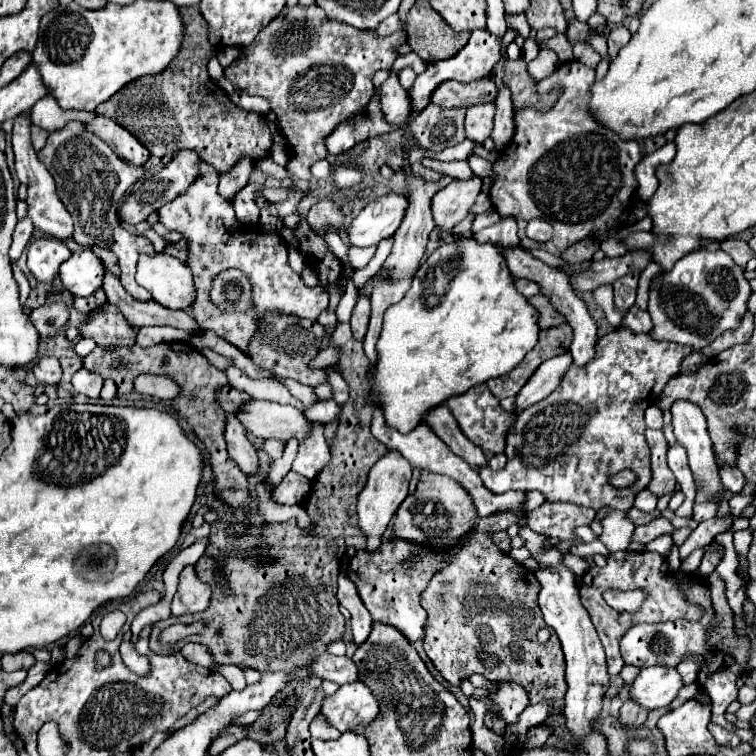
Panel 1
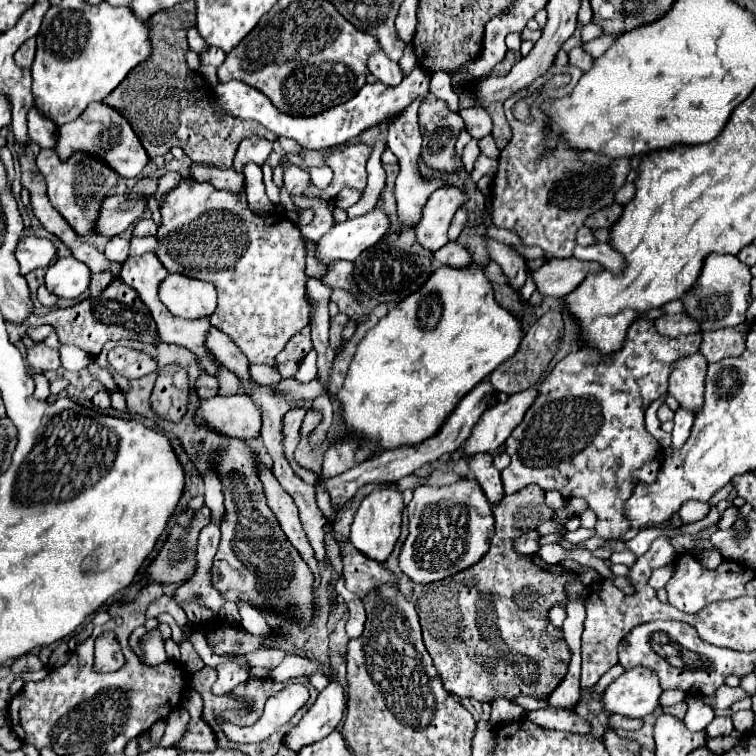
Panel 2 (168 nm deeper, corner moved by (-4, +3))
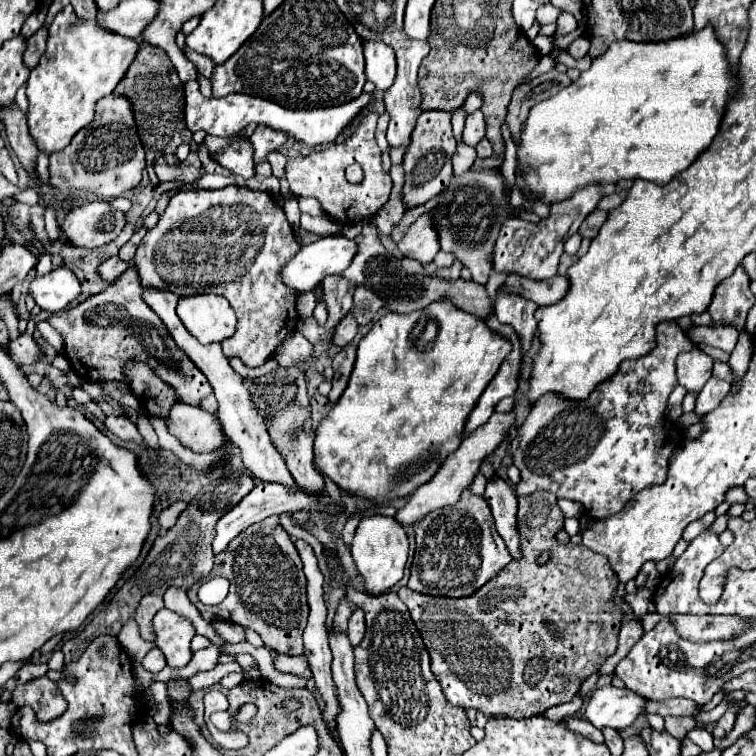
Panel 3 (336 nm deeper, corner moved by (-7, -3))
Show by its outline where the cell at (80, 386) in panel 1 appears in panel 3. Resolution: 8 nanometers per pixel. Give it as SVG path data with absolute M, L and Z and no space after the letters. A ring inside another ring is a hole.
M107 415L107 417L105 417L105 425L107 425L109 431L113 431L115 435L119 435L119 437L123 437L123 439L141 441L141 435L137 433L135 423L129 421L129 419L123 417L123 415Z

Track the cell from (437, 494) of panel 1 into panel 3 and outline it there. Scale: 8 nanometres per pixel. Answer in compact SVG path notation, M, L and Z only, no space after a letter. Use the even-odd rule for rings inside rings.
M469 489L463 491L461 499L443 509L435 509L413 525L417 537L417 551L411 565L409 587L427 595L465 597L487 583L499 569L503 569L511 555L501 537L493 537L493 517L487 501L473 495Z

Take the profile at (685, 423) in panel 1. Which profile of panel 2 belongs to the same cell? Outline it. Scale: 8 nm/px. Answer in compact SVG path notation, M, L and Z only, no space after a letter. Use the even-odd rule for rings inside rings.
M702 353L686 355L676 361L672 375L668 379L668 393L680 401L680 407L698 411L704 403L704 377L708 361Z

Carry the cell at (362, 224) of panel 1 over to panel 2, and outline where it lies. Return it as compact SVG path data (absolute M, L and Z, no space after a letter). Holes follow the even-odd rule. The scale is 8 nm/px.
M378 207L362 217L346 219L316 241L316 259L326 267L342 259L354 261L364 249L376 245L386 235L388 227L390 221Z

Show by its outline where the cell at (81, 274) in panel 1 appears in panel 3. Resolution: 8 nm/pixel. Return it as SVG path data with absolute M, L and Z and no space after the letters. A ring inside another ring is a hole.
M59 267L51 271L49 275L35 277L29 285L29 291L33 293L37 305L49 313L57 313L65 307L69 307L81 293L81 281L77 275L67 269Z

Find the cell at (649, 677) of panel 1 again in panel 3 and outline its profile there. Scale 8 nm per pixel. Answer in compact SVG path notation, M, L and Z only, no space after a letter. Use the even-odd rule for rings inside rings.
M607 685L607 687L595 689L595 693L589 697L585 715L599 729L613 727L621 731L635 723L635 719L645 711L645 705L647 705L647 699L641 697L639 693L633 693L627 687L619 689L619 687Z

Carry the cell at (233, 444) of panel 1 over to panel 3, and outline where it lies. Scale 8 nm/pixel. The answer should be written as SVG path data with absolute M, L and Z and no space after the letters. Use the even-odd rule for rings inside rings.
M293 539L299 555L301 555L301 561L303 561L303 569L305 569L305 577L307 577L307 597L309 597L309 619L307 619L307 627L303 631L303 643L305 643L305 657L309 661L309 667L313 671L313 677L317 681L317 687L325 699L325 707L323 707L323 719L327 723L327 727L331 729L333 733L333 727L335 727L335 717L339 713L339 705L337 705L337 697L335 697L335 685L333 685L333 679L331 679L331 661L333 661L333 655L331 655L331 649L329 649L329 629L327 629L327 607L325 607L325 601L323 601L323 573L319 569L319 563L317 563L317 557L311 549L309 543L305 543L303 539Z

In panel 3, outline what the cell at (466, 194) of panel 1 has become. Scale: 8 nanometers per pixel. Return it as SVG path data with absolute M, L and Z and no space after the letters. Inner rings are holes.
M433 209L423 213L407 231L403 241L399 241L399 251L405 257L417 259L421 263L431 263L437 251L441 249L439 245L439 235L433 223Z

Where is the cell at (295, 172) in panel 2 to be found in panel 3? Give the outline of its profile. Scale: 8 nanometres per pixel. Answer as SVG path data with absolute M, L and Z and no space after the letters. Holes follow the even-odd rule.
M271 151L269 157L267 157L267 161L269 161L271 167L273 167L273 175L279 177L279 179L283 179L283 177L285 177L285 163L287 163L287 157L281 155L279 151Z

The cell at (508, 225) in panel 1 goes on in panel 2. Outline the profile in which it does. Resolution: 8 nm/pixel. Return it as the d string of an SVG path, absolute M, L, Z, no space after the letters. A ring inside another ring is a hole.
M486 239L486 243L488 243L490 255L492 255L492 261L496 261L502 267L502 273L506 275L508 285L514 291L520 291L526 283L526 263L524 263L524 259L518 253L514 253L510 247L506 247L506 245L502 245L494 239Z

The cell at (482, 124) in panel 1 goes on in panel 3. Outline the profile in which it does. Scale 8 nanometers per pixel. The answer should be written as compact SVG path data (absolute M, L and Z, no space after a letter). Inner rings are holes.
M473 111L471 115L467 115L465 119L465 129L463 129L463 141L467 145L477 145L483 137L485 137L485 119L483 119L483 113L481 111Z

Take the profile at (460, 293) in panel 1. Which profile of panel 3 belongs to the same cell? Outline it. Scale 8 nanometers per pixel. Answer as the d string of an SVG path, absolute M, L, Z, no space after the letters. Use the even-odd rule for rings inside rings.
M447 297L431 303L423 311L413 311L411 315L385 313L359 341L349 385L317 427L315 467L339 487L349 489L359 497L375 499L377 503L413 493L419 485L429 481L443 459L459 447L463 425L471 409L509 353L509 339L491 331L481 317L455 307ZM429 321L437 323L437 337L423 347L421 333L417 331ZM343 461L347 461L351 469L341 475L337 467Z

